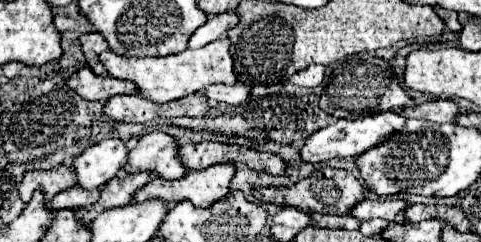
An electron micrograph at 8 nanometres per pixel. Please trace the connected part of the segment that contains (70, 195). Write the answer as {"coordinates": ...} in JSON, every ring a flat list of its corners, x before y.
{"coordinates":[[76,186,68,188,66,192,60,192,58,196,54,196,50,200,50,206,56,208,56,210,62,210,62,208,84,208,88,204,94,204,96,200,100,198,100,188,96,190,82,190]]}

